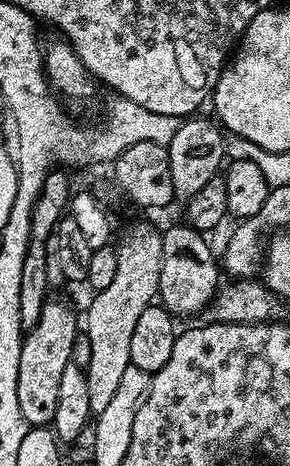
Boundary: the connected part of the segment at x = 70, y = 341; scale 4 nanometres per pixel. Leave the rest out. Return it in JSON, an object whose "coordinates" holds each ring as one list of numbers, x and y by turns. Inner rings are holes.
{"coordinates":[[56,297,50,298,39,313,39,321,28,328,21,340,19,369,17,370,17,396,19,413,23,413,29,427,49,427,55,417,59,398,59,381,72,357,72,346,79,336,79,315]]}

